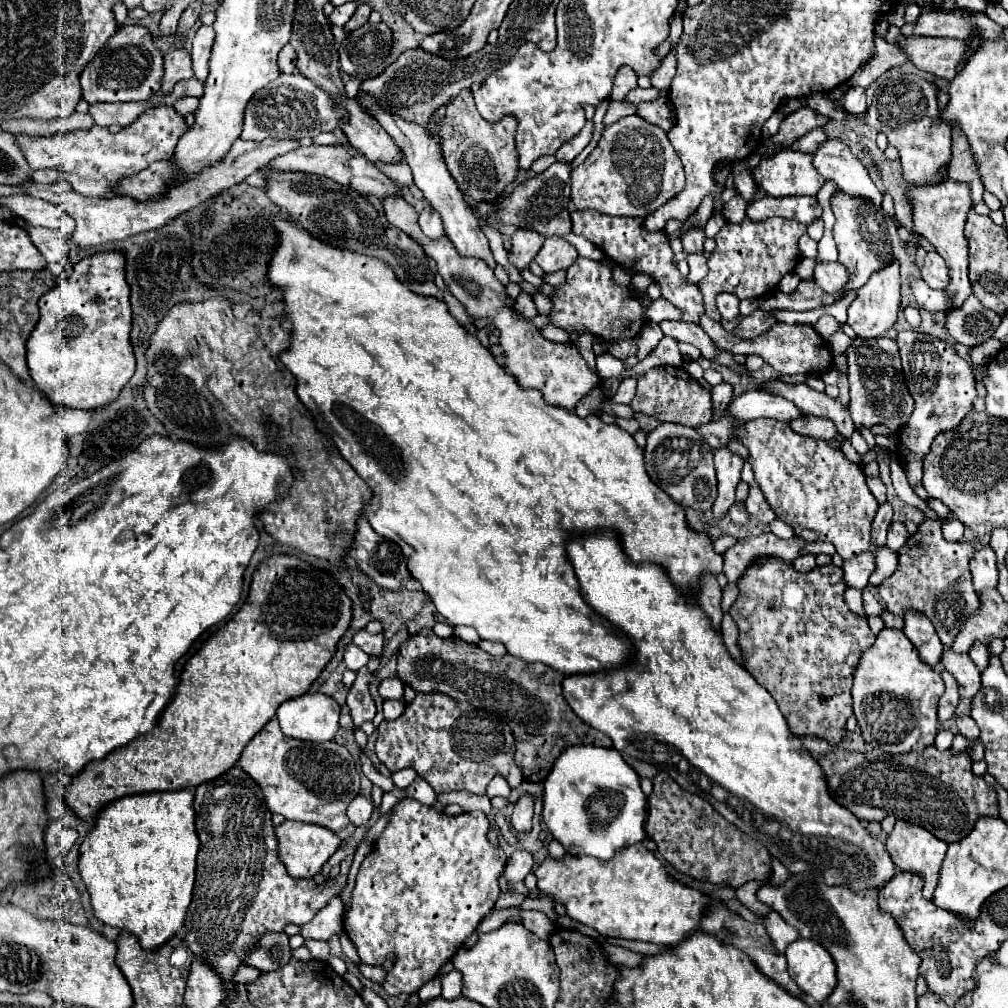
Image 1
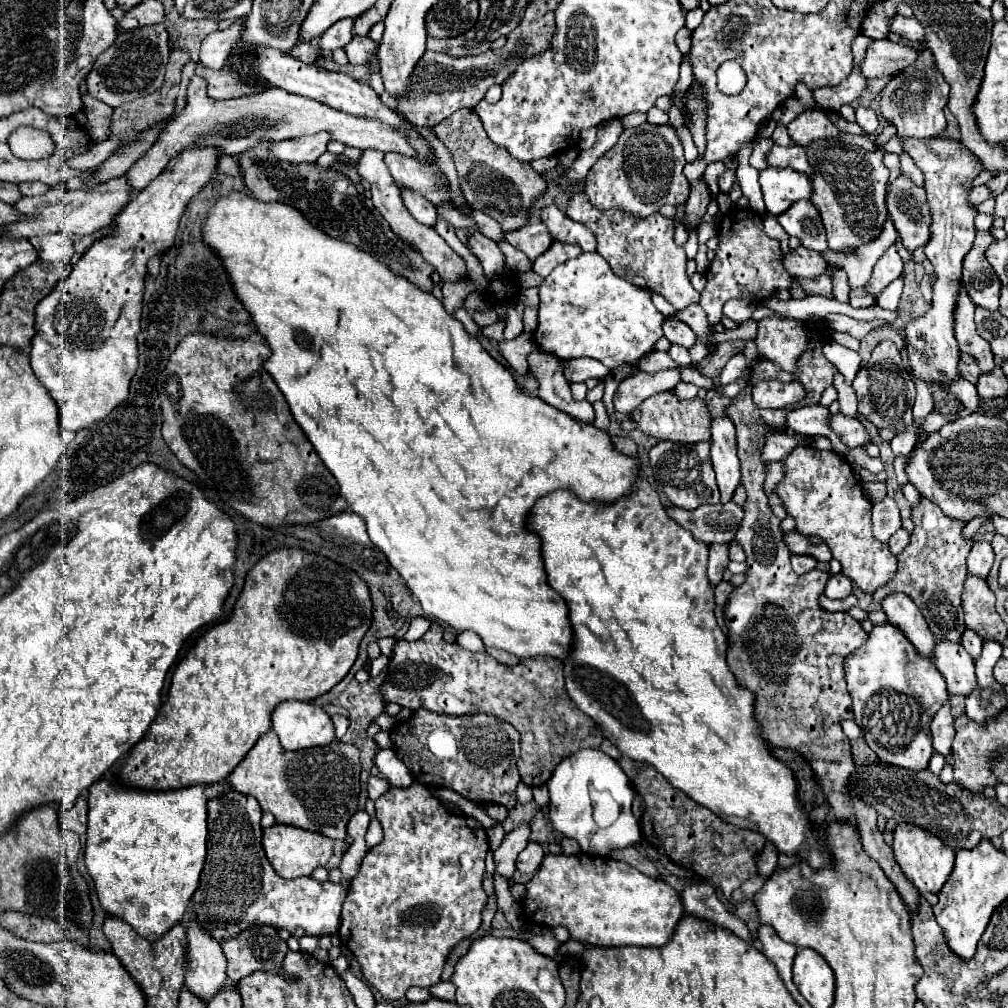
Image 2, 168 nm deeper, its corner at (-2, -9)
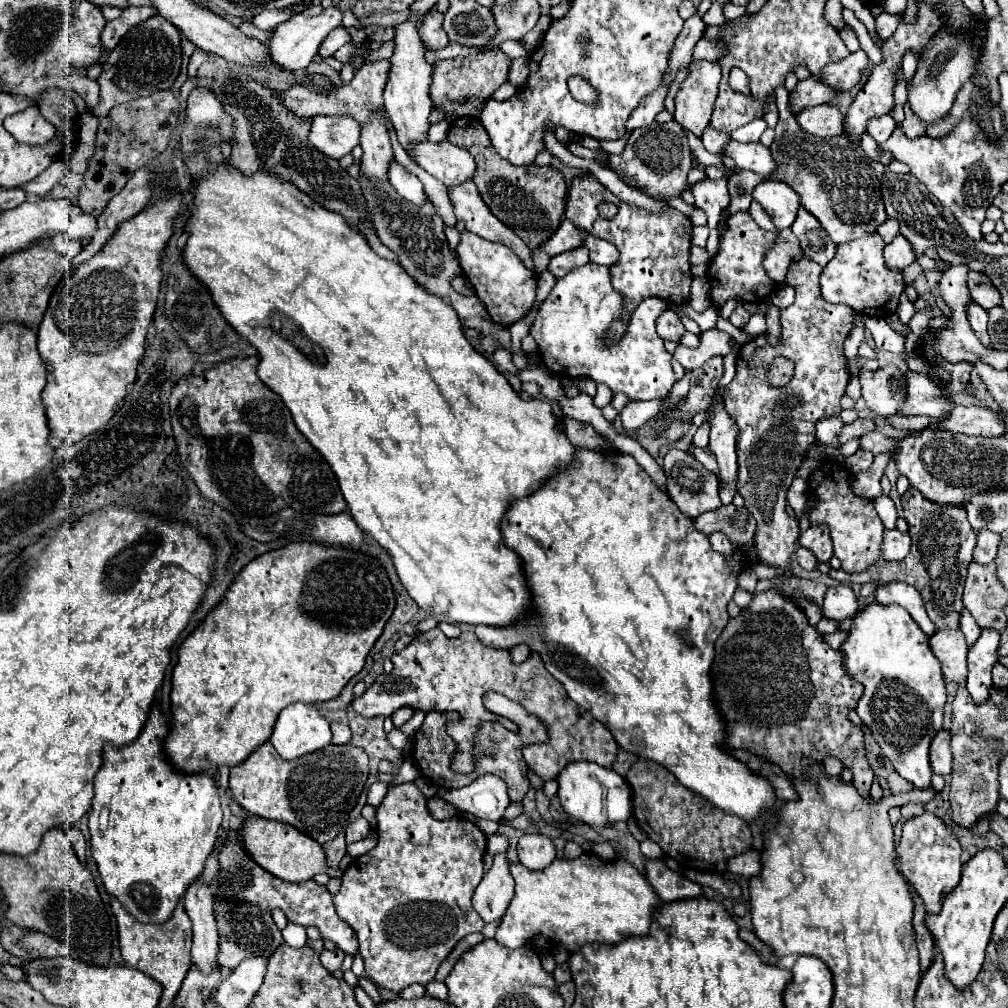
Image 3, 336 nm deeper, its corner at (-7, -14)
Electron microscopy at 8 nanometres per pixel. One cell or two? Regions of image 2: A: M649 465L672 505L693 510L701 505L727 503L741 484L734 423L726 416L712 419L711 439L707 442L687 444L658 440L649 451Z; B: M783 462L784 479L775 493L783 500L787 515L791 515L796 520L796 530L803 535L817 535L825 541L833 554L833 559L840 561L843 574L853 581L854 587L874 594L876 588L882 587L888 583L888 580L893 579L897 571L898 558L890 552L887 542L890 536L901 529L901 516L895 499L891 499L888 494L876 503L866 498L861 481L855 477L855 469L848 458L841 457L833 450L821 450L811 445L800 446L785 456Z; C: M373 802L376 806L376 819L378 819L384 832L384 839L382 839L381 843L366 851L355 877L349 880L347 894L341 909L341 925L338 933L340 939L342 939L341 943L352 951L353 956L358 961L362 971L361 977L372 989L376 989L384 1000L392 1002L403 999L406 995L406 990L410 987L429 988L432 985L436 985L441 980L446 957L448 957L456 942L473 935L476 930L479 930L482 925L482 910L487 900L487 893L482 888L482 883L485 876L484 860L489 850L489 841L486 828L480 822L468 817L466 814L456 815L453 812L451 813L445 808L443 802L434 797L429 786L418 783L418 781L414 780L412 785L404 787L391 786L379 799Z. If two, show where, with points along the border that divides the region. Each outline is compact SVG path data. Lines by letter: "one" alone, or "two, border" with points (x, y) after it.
A: two, border (710, 440), (709, 461), (714, 472), (720, 501)
B: two, border (873, 503), (870, 511), (872, 533), (886, 543)
C: one

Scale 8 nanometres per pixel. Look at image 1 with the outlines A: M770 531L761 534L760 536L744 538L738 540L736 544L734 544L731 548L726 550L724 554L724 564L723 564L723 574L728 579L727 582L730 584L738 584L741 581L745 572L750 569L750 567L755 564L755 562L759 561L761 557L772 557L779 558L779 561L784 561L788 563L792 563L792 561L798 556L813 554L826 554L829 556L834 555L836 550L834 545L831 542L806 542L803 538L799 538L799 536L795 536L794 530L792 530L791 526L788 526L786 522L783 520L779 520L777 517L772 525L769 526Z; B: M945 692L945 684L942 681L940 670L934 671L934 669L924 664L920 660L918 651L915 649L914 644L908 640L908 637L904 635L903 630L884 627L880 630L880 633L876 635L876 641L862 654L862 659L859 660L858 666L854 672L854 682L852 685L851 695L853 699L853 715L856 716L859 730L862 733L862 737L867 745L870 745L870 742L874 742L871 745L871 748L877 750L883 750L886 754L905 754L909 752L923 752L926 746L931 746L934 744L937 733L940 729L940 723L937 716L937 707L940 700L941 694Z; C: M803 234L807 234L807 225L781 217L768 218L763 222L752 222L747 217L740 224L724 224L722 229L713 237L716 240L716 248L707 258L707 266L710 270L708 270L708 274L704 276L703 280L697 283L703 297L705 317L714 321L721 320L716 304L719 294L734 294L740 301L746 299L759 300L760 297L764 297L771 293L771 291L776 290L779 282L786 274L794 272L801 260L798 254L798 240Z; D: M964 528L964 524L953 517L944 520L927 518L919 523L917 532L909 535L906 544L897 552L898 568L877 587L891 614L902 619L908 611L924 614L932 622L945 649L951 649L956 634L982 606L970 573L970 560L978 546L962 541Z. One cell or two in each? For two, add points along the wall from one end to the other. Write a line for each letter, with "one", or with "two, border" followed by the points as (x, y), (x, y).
A: two, border (770, 531), (784, 539), (794, 536)
B: one
C: one
D: two, border (942, 520), (940, 528), (943, 537), (949, 541), (961, 540)

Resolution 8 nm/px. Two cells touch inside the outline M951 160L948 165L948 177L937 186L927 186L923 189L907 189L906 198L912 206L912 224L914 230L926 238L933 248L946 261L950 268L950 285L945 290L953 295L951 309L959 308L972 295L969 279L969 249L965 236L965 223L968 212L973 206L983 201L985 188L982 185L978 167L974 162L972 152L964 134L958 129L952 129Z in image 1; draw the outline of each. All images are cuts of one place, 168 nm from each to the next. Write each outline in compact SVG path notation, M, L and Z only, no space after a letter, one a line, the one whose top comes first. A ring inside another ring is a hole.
M952 129L951 160L948 165L948 178L955 182L963 182L968 185L971 207L983 201L985 188L982 185L978 167L974 162L972 152L964 134L958 129Z
M946 179L937 186L927 186L923 189L907 189L906 198L912 206L912 224L914 230L926 238L933 248L946 261L950 268L950 285L945 290L953 295L951 309L959 308L972 295L969 279L969 249L965 236L965 223L968 212L972 209L968 185Z

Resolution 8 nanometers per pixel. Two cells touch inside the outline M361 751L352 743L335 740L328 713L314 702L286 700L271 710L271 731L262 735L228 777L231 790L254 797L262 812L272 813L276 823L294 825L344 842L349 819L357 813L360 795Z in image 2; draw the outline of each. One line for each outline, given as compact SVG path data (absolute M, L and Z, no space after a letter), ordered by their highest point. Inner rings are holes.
M286 700L271 710L271 730L276 733L285 751L298 751L329 745L335 740L335 729L328 713L314 702Z
M274 731L262 735L246 753L228 777L231 790L254 797L262 812L272 813L276 823L294 825L307 831L321 833L325 837L344 842L349 819L357 813L360 795L361 751L352 743L334 740L329 745L311 747L298 751L285 751Z

